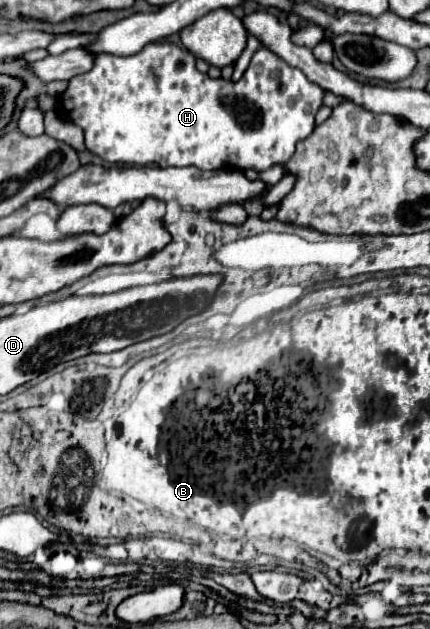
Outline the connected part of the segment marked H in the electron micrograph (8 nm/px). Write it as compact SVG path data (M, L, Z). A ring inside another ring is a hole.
M151 42L147 44L141 52L133 54L133 56L113 56L113 54L99 54L95 58L95 66L85 72L79 74L75 78L69 80L69 86L65 90L65 94L59 98L61 110L59 114L63 118L69 118L71 122L75 122L77 126L83 128L85 132L85 146L87 150L91 150L93 154L101 156L103 160L111 162L111 164L127 164L127 166L147 166L147 164L157 164L161 168L169 168L169 166L195 166L201 170L219 170L219 168L237 168L237 170L255 170L255 172L265 172L275 164L285 164L297 148L297 142L305 140L313 128L315 128L315 114L323 104L323 96L325 90L311 82L299 68L289 66L285 60L281 60L275 52L271 52L267 46L261 46L253 58L249 68L245 70L245 74L241 76L241 80L233 82L233 80L225 80L225 78L211 78L209 74L201 74L195 66L195 56L191 52L185 52L183 48L171 44L171 42Z

